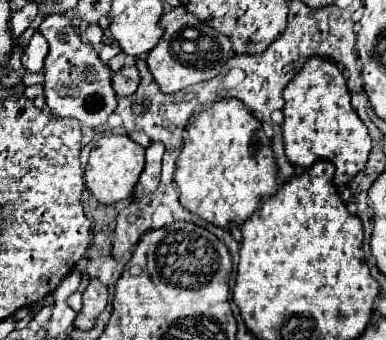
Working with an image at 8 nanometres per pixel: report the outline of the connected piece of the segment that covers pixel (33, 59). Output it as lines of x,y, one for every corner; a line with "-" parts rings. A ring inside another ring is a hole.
35,32
33,38
31,38
31,42
25,46
23,56
21,56
21,62
23,62
25,70
29,70
29,72
41,72
47,50
49,48
47,48
45,38
39,32

